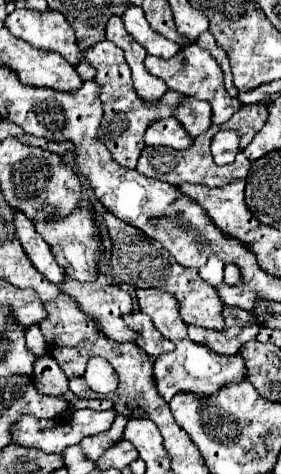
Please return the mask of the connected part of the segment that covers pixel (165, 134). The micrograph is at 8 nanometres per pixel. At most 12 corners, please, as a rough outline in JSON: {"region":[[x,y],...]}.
{"region":[[176,117],[154,121],[146,145],[190,147],[190,135]]}

